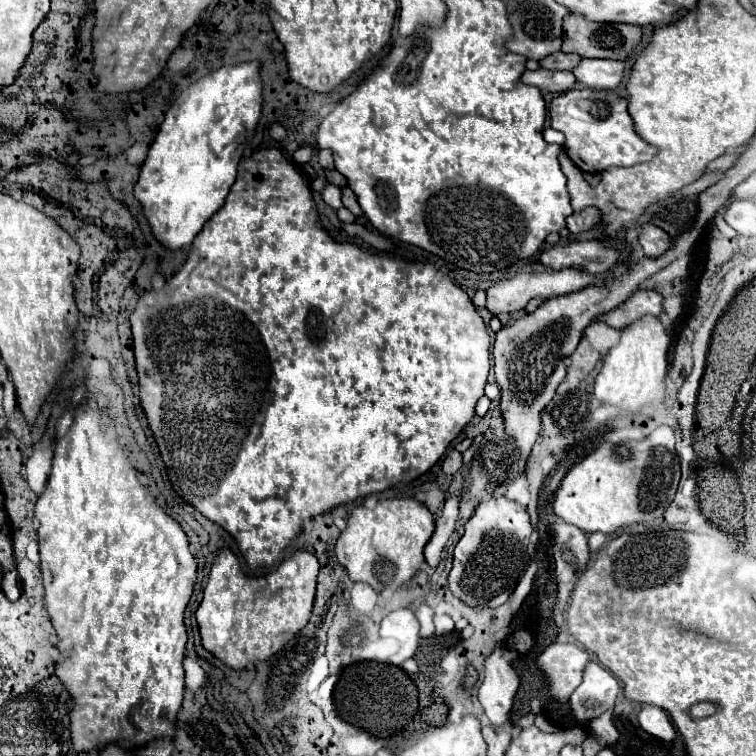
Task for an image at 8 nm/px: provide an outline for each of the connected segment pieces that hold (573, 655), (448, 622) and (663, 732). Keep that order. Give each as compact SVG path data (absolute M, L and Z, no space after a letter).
M551 643L539 657L537 667L549 681L549 695L555 701L567 701L579 687L583 671L589 663L589 653L577 643Z
M437 613L435 615L435 629L437 629L437 635L445 635L445 633L451 633L455 629L455 623L449 615Z
M643 705L639 711L639 725L643 731L665 743L671 743L675 739L675 727L663 709Z

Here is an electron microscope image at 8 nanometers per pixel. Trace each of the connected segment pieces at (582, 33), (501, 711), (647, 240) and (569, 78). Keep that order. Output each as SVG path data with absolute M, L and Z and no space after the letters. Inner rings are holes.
M571 13L569 17L565 17L563 29L565 29L565 39L563 39L561 51L565 51L565 53L583 51L577 55L581 55L585 59L621 59L621 61L627 61L643 41L643 31L637 25L595 23L595 21L589 21L577 13Z
M497 647L485 661L485 677L479 687L479 701L493 727L509 723L517 687L519 677L515 669L501 657L501 647Z
M643 225L641 233L639 233L639 245L643 249L645 257L661 257L665 251L669 251L673 247L673 239L659 227L653 225Z
M537 69L537 71L525 71L521 81L525 85L535 85L541 91L549 91L549 93L567 93L575 87L577 79L573 73L565 73L565 71L547 71L547 69Z

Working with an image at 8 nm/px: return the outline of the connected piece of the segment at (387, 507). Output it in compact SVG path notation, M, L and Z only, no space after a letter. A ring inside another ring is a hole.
M411 497L379 500L373 509L362 505L351 511L347 527L337 539L335 555L353 581L365 581L375 591L385 587L397 589L425 563L423 549L433 531L435 519L423 503Z

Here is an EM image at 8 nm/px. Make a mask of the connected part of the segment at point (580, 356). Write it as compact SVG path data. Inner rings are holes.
M583 337L583 341L579 341L575 353L565 359L567 377L565 377L565 381L559 385L557 393L559 393L559 395L565 395L565 393L577 389L577 385L595 369L597 361L599 361L599 353L593 351L591 345L589 345L589 343L585 341L585 337Z

